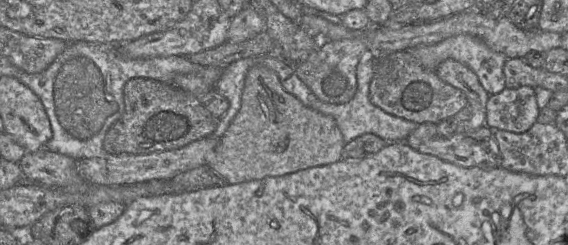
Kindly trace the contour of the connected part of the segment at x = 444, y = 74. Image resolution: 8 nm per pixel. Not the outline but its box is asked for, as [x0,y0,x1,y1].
[435,59,490,131]

